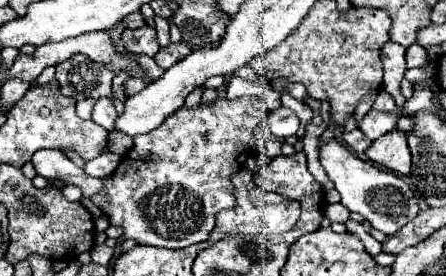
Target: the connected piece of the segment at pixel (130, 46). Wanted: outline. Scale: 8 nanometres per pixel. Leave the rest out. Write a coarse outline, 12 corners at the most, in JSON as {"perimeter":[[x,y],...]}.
{"perimeter":[[149,25],[125,29],[121,39],[129,53],[153,57],[159,51]]}

